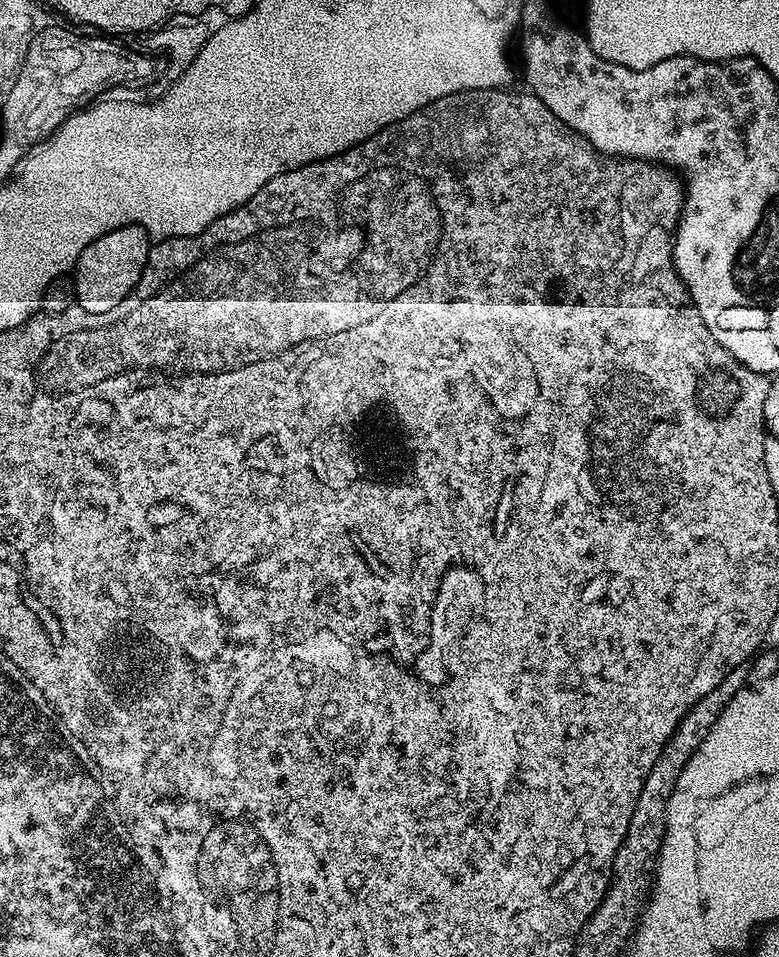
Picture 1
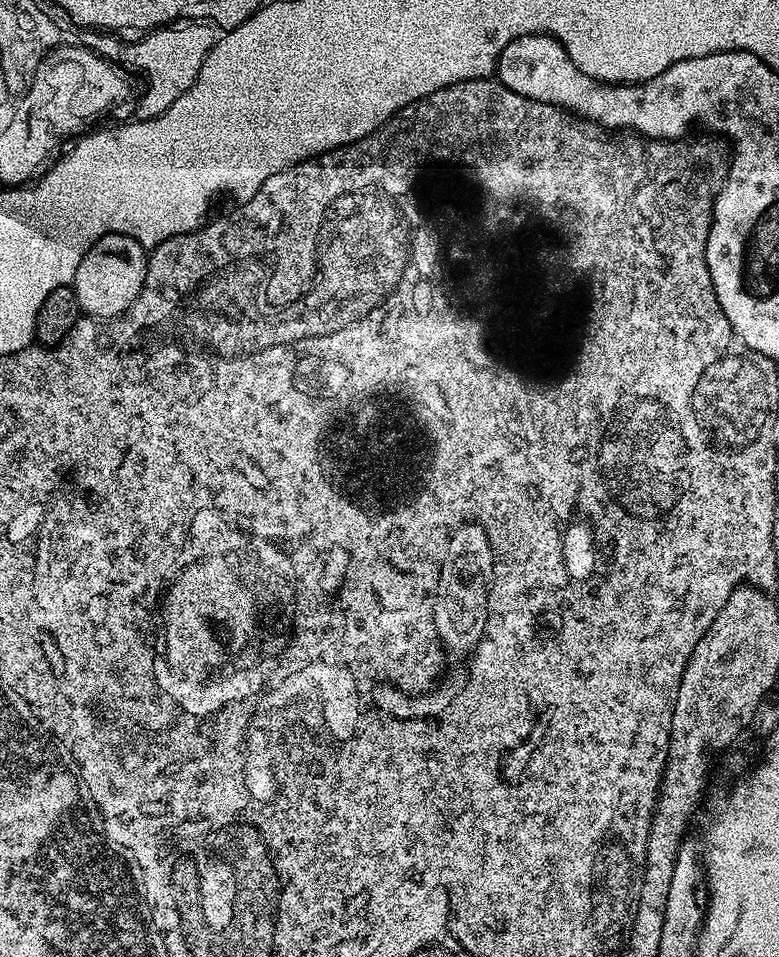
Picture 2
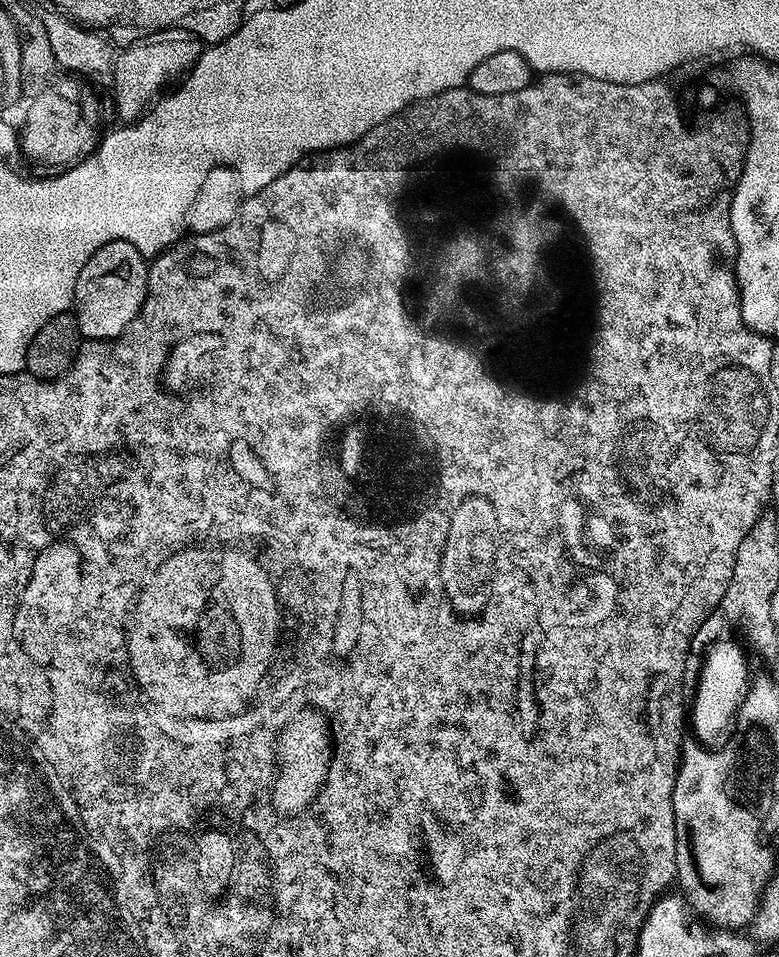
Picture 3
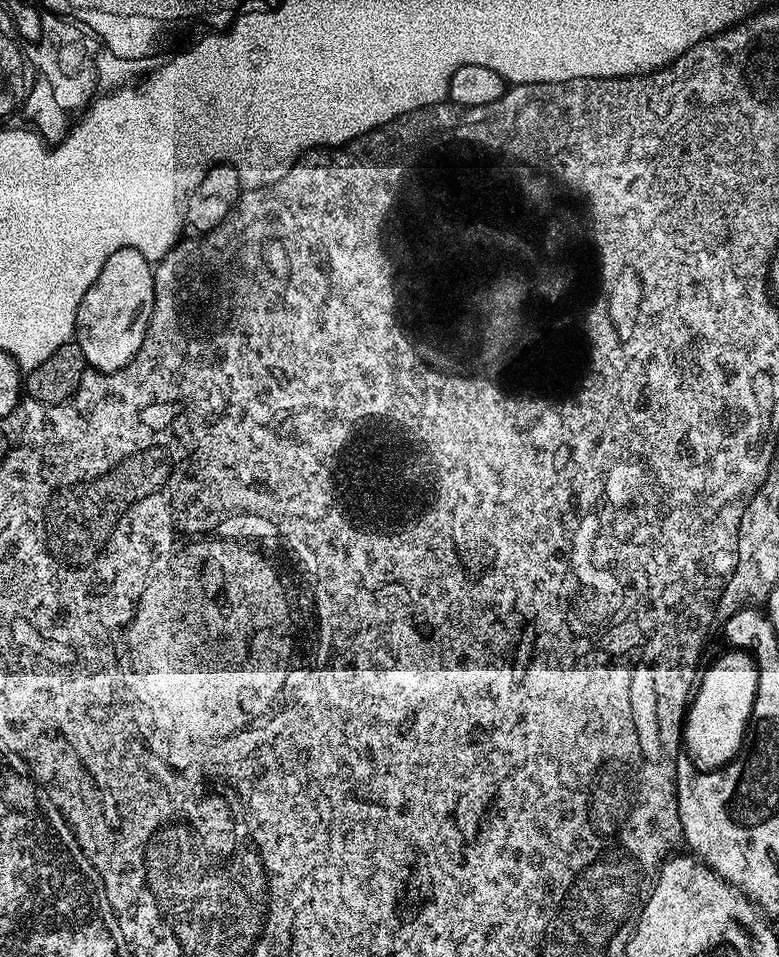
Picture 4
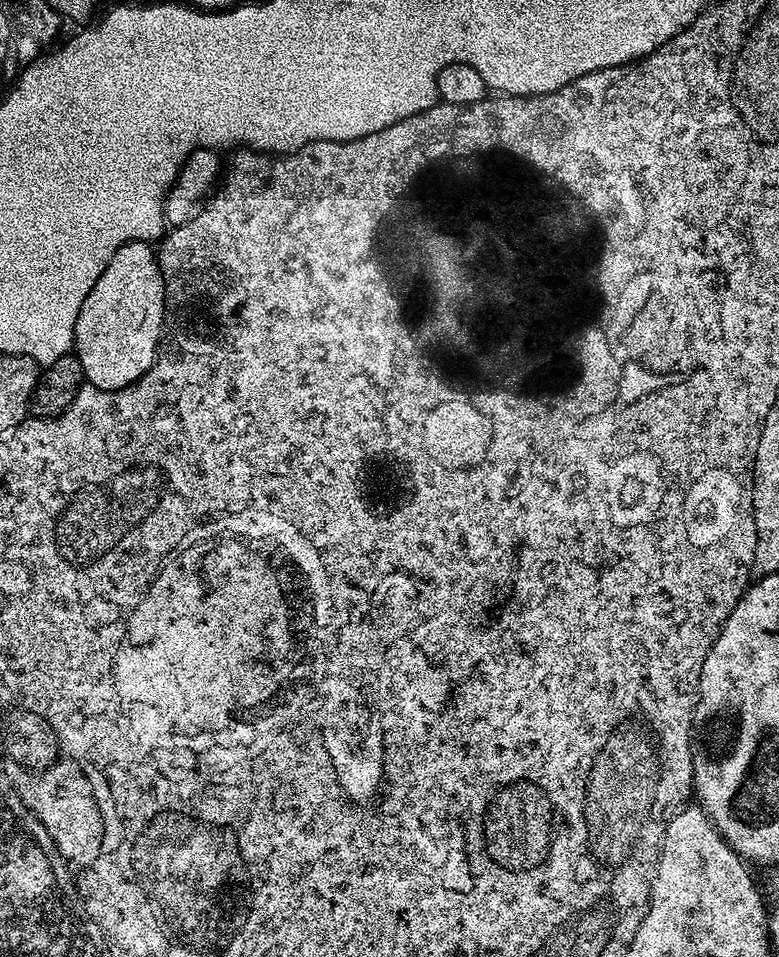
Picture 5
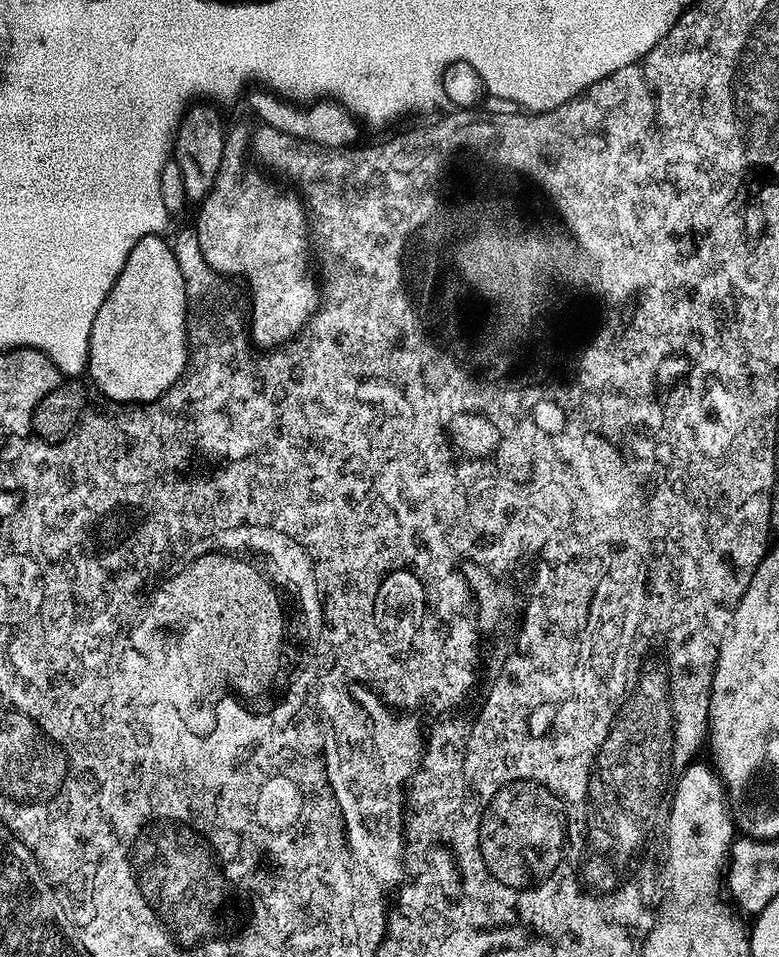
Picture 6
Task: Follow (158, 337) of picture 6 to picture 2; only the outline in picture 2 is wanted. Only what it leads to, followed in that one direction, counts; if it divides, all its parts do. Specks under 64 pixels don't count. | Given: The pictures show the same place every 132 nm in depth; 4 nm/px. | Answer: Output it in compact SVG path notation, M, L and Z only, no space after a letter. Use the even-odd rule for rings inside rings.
M110 232L103 236L78 262L78 270L71 282L76 301L85 317L97 320L112 320L138 298L148 273L146 250L134 238Z

